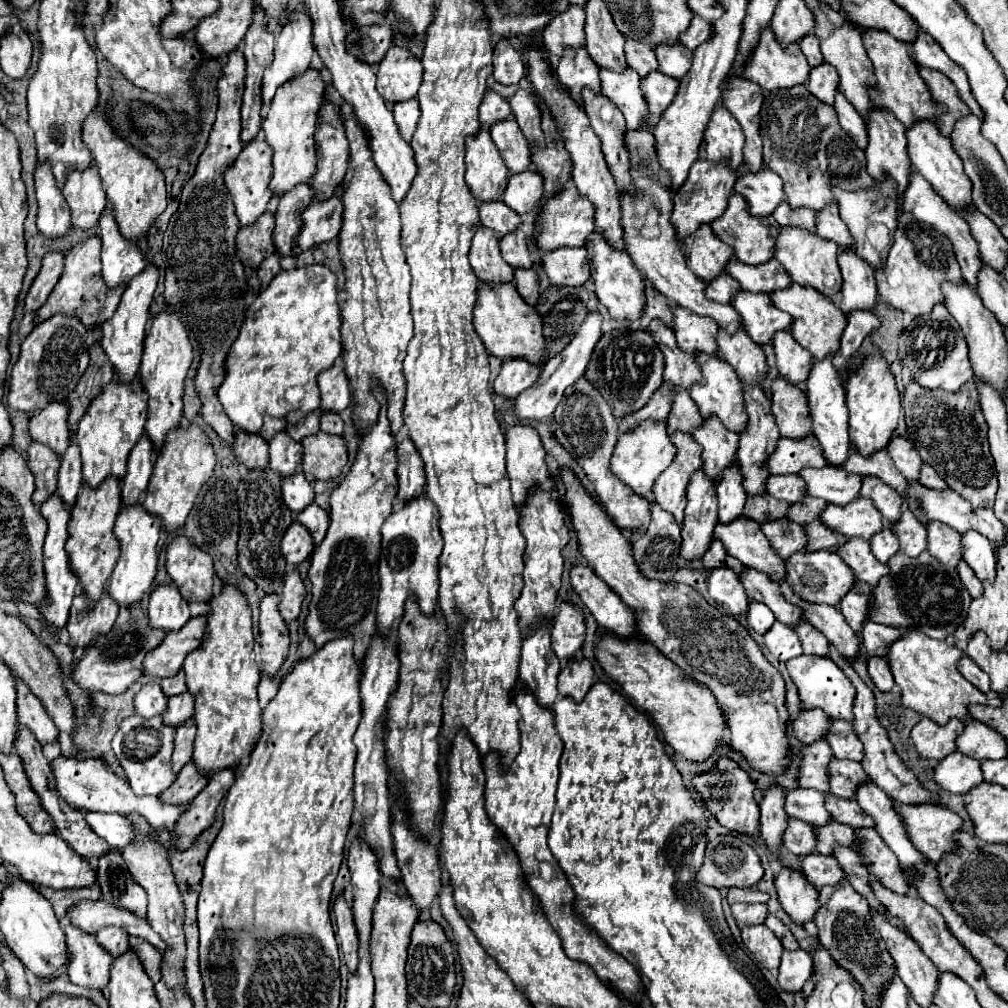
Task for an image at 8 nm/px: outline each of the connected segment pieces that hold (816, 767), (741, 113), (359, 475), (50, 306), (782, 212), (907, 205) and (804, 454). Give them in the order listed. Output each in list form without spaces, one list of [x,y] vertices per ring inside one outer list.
[[[826,740],[812,744],[812,746],[804,746],[802,750],[804,760],[802,760],[802,768],[800,768],[800,788],[816,788],[822,792],[830,790],[830,774],[828,774],[828,764],[834,758],[830,746]]]
[[[730,78],[724,88],[724,106],[738,120],[746,134],[744,160],[750,172],[764,168],[762,138],[760,138],[760,108],[764,102],[762,88],[744,78]]]
[[[376,388],[374,394],[382,400],[382,412],[378,422],[362,436],[350,474],[332,492],[330,526],[326,538],[314,548],[312,566],[308,570],[308,578],[312,582],[312,602],[306,618],[306,634],[318,648],[334,638],[352,636],[356,660],[364,660],[364,652],[376,634],[376,606],[380,592],[378,558],[382,544],[380,528],[390,516],[398,494],[398,480],[394,476],[398,462],[396,440],[386,418],[384,392]]]
[[[90,236],[88,240],[76,244],[66,254],[66,268],[62,272],[62,278],[58,280],[48,302],[38,310],[36,324],[40,324],[42,320],[46,320],[54,314],[64,314],[64,316],[80,318],[84,326],[100,326],[114,314],[126,286],[116,286],[116,288],[106,286],[106,282],[102,280],[102,274],[100,274],[100,270],[102,270],[100,248],[102,248],[102,240],[98,236]]]
[[[786,202],[774,212],[780,226],[798,226],[808,232],[816,232],[816,212],[806,208],[790,208]]]
[[[912,172],[910,174],[910,188],[906,190],[906,196],[902,198],[902,206],[904,206],[904,212],[910,212],[914,214],[920,222],[928,222],[932,224],[936,230],[944,232],[952,244],[954,244],[954,254],[960,262],[960,268],[962,268],[962,274],[964,274],[964,280],[966,284],[970,284],[974,290],[978,288],[978,272],[982,270],[982,260],[980,260],[980,250],[978,250],[978,242],[974,240],[972,232],[970,232],[970,226],[968,222],[958,216],[958,212],[954,212],[952,208],[946,208],[946,204],[942,204],[942,198],[930,188],[930,182],[924,180],[918,172]]]
[[[780,438],[778,448],[772,452],[766,468],[770,474],[798,474],[802,468],[824,468],[826,458],[822,454],[822,446],[816,438],[806,440],[790,440]]]

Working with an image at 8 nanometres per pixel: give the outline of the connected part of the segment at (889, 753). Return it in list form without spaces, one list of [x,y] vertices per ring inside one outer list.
[[[830,648],[830,658],[842,666],[842,670],[846,672],[846,676],[850,676],[854,688],[856,688],[856,700],[854,700],[854,730],[860,738],[860,742],[864,744],[864,760],[862,760],[862,768],[866,770],[866,774],[870,776],[870,780],[874,784],[878,784],[884,792],[888,792],[892,796],[892,800],[902,802],[902,804],[936,804],[938,802],[938,794],[930,792],[928,788],[924,788],[920,784],[920,780],[914,776],[914,772],[904,764],[904,760],[894,752],[892,742],[888,740],[888,732],[882,728],[882,724],[876,718],[876,704],[874,704],[874,694],[872,690],[860,680],[860,676],[854,672],[854,668],[850,664],[846,664],[846,660],[842,660],[842,656],[838,656],[838,652],[834,652],[834,648]]]

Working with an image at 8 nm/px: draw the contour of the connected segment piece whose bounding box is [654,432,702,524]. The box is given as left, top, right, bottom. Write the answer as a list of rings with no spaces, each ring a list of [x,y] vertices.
[[[674,432],[670,436],[678,448],[678,456],[654,484],[654,500],[674,516],[678,524],[684,522],[686,486],[690,476],[702,468],[702,446],[690,434]]]

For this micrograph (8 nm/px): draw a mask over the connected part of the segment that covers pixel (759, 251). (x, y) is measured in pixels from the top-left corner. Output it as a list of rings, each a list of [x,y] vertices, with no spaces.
[[[730,196],[730,204],[726,208],[726,212],[714,220],[714,224],[710,224],[710,228],[714,230],[714,234],[730,244],[734,248],[734,256],[736,260],[750,264],[750,266],[758,266],[764,264],[768,260],[774,258],[774,246],[776,246],[776,236],[774,236],[774,224],[768,218],[756,218],[750,214],[750,204],[740,196]]]

